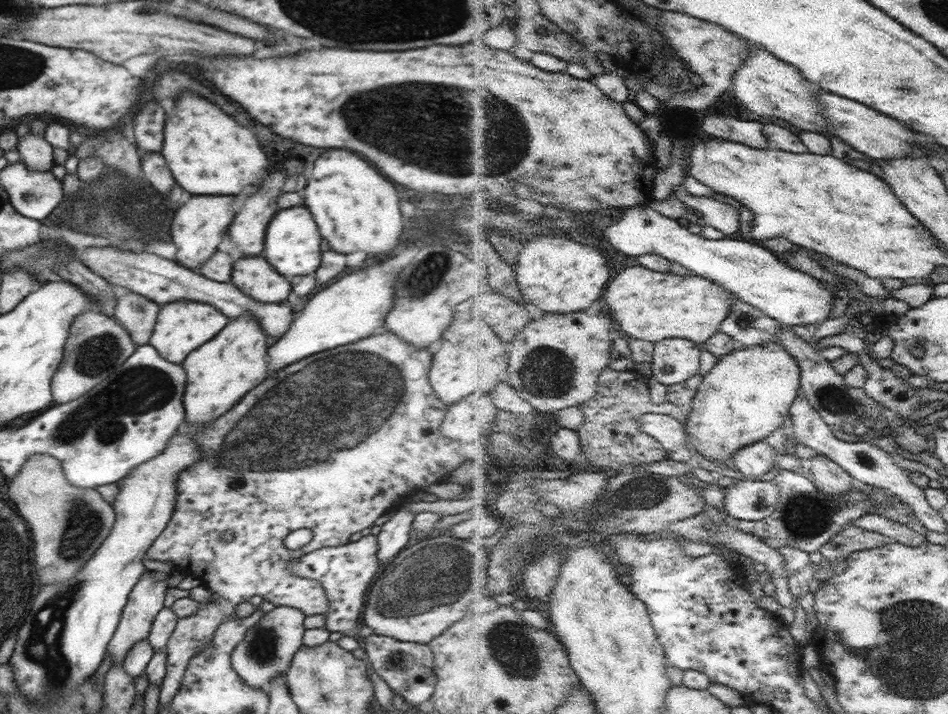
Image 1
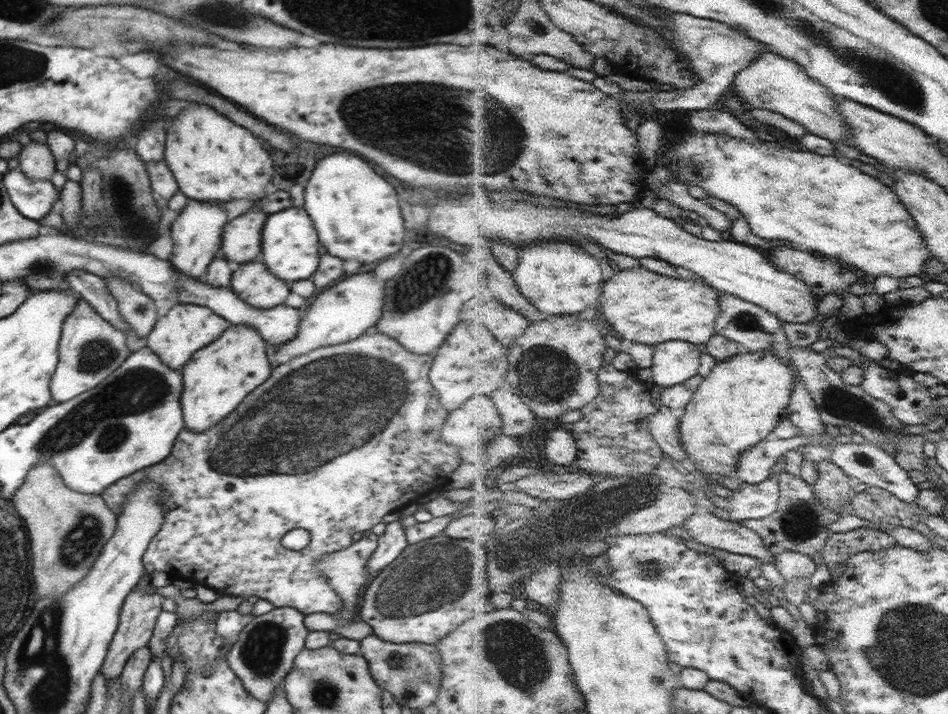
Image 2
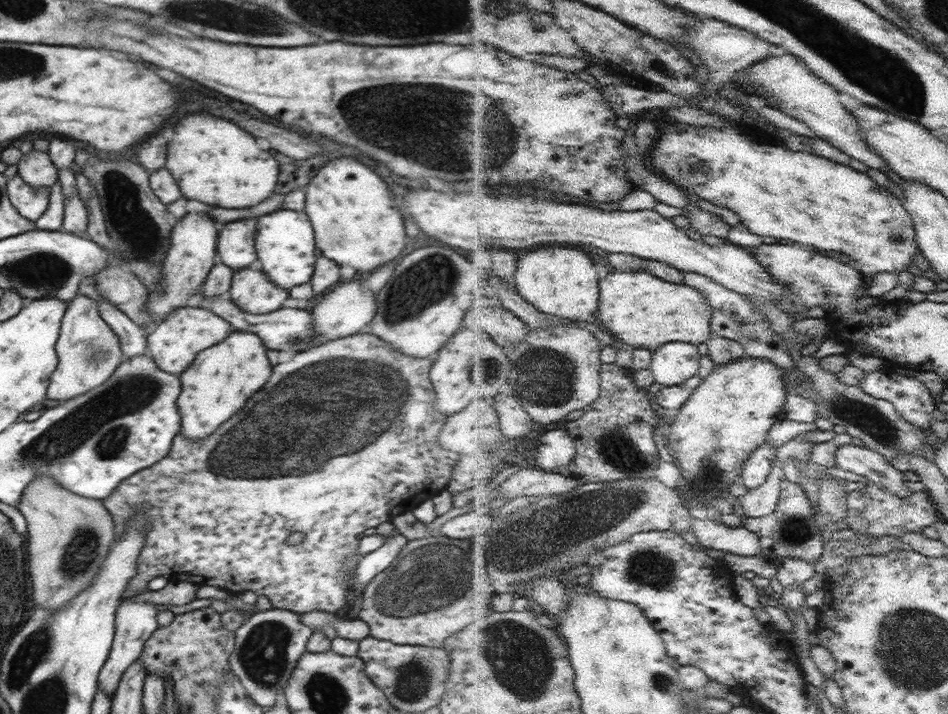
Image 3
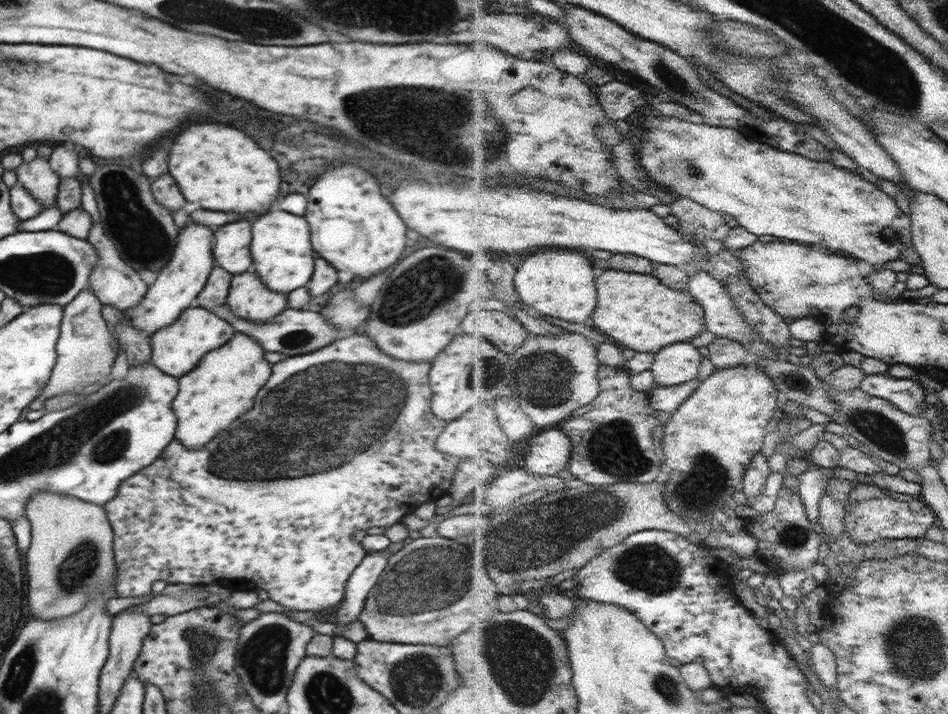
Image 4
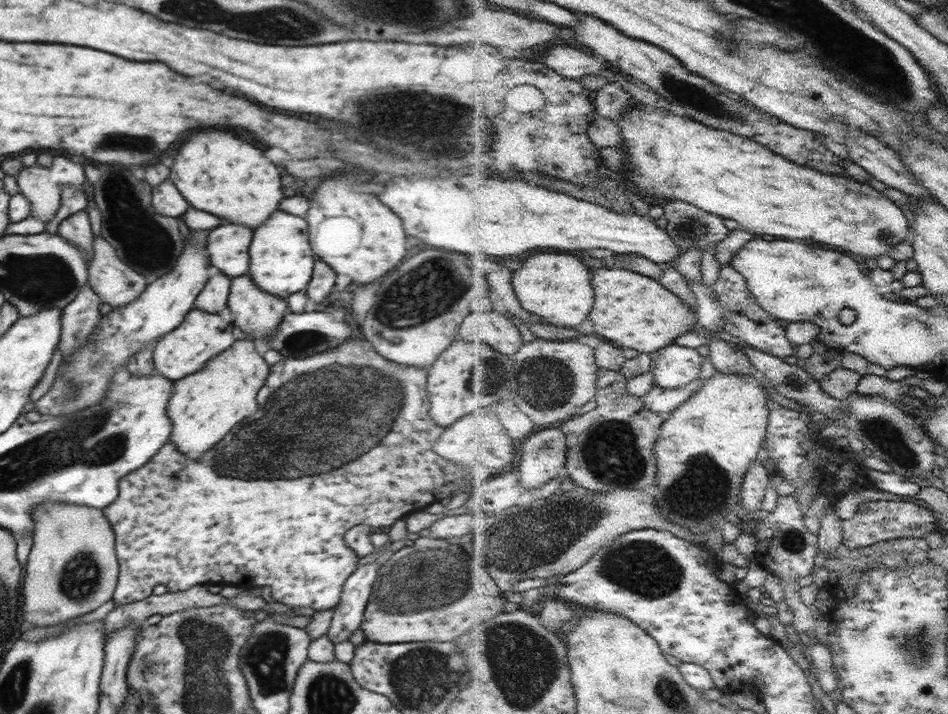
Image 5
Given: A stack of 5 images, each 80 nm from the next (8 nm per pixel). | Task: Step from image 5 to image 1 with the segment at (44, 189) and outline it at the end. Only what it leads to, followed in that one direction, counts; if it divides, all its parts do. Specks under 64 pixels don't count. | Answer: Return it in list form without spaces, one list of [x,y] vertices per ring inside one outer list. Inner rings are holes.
[[[40,134],[22,136],[18,142],[18,150],[22,162],[36,172],[50,171],[56,162],[53,157],[53,146]]]

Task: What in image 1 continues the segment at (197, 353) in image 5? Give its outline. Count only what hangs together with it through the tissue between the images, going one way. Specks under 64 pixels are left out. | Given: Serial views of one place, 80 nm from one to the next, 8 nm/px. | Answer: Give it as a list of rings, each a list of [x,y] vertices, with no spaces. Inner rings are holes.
[[[180,300],[180,302],[168,303],[158,312],[156,326],[148,345],[160,353],[164,360],[182,364],[190,352],[196,351],[196,348],[215,338],[228,323],[228,317],[224,317],[222,312],[218,312],[216,308],[204,302],[198,304],[198,302]]]

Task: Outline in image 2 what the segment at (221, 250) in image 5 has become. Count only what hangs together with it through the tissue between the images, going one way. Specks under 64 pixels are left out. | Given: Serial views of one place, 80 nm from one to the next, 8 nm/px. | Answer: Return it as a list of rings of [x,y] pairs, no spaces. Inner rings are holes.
[[[256,206],[242,218],[234,218],[230,224],[226,224],[222,238],[222,252],[230,262],[244,264],[254,260],[262,252],[260,250],[262,226],[266,218],[268,214]]]

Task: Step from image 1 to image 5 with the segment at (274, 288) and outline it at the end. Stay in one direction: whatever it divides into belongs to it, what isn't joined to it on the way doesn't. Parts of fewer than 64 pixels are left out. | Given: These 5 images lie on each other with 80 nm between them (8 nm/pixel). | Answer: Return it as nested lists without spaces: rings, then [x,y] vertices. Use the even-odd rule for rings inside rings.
[[[248,276],[234,278],[231,284],[226,316],[236,326],[238,337],[252,342],[255,340],[268,342],[270,338],[274,338],[284,316],[290,313],[288,304],[286,304],[287,301],[276,298],[268,292],[262,292],[260,288],[256,288],[256,284]]]

